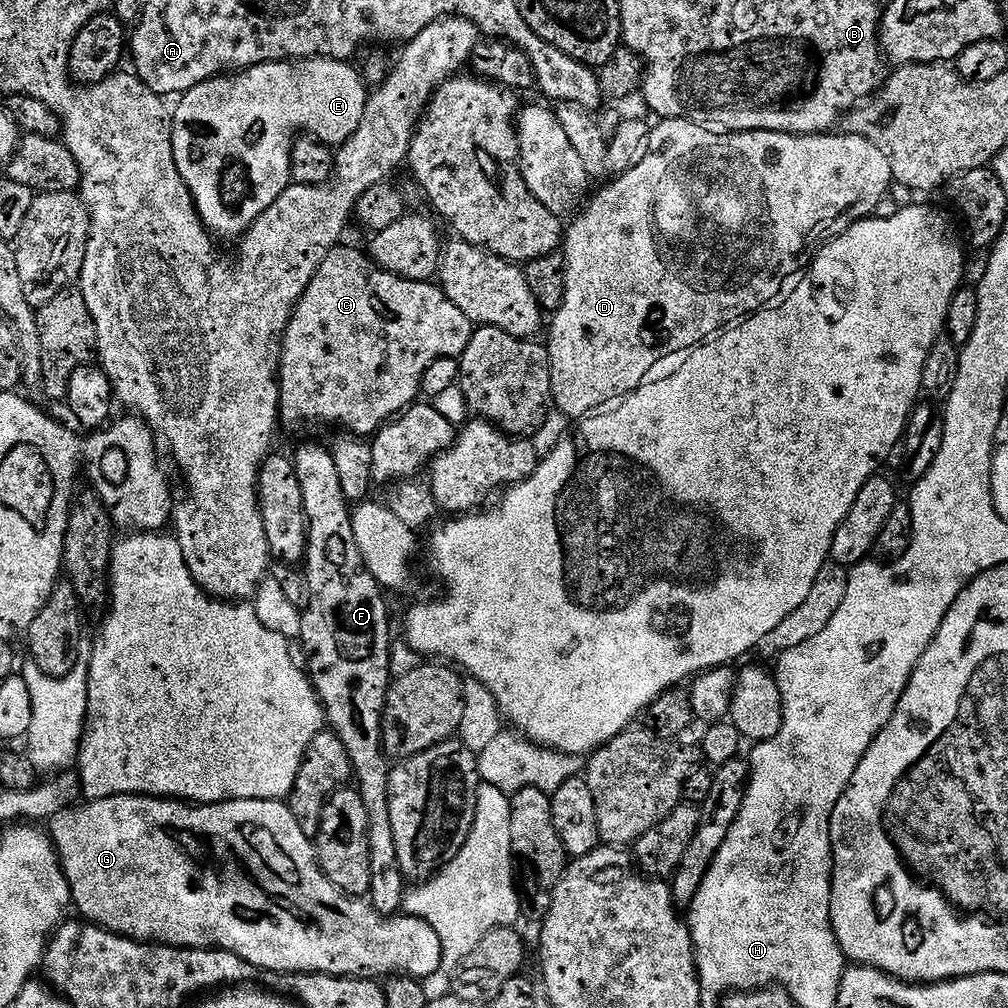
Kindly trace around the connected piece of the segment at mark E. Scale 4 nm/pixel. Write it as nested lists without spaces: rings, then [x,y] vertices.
[[[305,58],[303,60],[273,60],[270,64],[256,64],[252,68],[243,69],[235,74],[217,76],[215,80],[207,80],[179,97],[180,105],[172,112],[172,145],[174,158],[178,162],[178,170],[186,182],[192,197],[196,202],[196,209],[204,220],[206,228],[217,237],[236,236],[243,237],[251,228],[252,223],[261,216],[266,209],[274,206],[274,202],[283,194],[288,185],[293,183],[292,178],[292,146],[298,136],[307,134],[314,136],[323,144],[339,146],[352,137],[354,130],[362,122],[362,114],[368,105],[370,95],[369,85],[365,77],[351,68],[348,60],[333,60],[331,58]]]

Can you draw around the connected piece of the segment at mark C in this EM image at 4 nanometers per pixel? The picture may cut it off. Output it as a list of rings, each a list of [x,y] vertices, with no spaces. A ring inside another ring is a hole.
[[[337,246],[332,249],[330,254],[326,254],[322,266],[318,266],[310,286],[304,292],[301,300],[297,302],[289,320],[289,326],[283,338],[283,357],[279,372],[280,419],[285,425],[288,423],[292,428],[316,428],[319,424],[341,424],[344,427],[341,429],[347,430],[357,437],[368,438],[379,432],[389,420],[417,403],[422,392],[422,378],[437,358],[447,356],[459,358],[463,354],[472,337],[474,325],[470,318],[466,318],[466,314],[462,314],[462,310],[458,310],[458,306],[454,306],[454,302],[450,302],[444,289],[435,283],[407,280],[401,276],[395,276],[393,272],[387,272],[385,268],[380,267],[367,251],[359,252],[356,248],[344,247]]]

